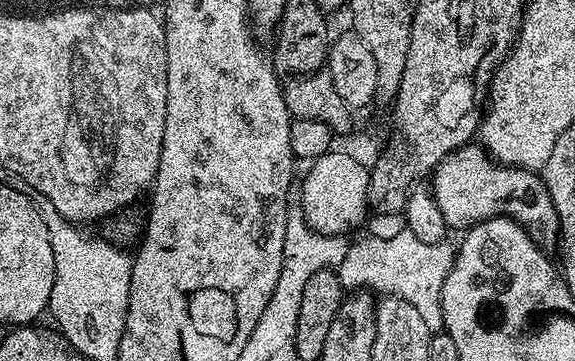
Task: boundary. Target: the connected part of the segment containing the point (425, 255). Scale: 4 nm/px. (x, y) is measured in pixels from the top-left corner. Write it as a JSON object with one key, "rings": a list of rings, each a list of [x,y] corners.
{"rings":[[[400,228],[396,234],[388,237],[370,236],[362,238],[358,242],[352,242],[342,260],[336,268],[338,279],[340,279],[343,289],[354,292],[359,289],[370,289],[377,293],[407,300],[416,308],[416,312],[423,317],[424,324],[427,325],[431,334],[441,333],[445,326],[443,324],[443,288],[444,281],[448,278],[454,263],[455,247],[448,242],[427,244],[424,240],[419,240],[411,230]]]}

